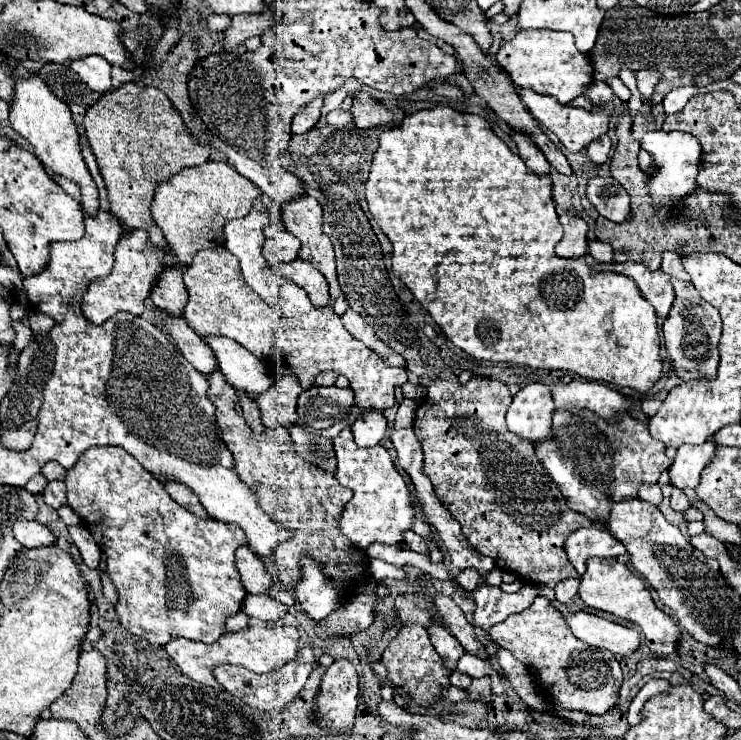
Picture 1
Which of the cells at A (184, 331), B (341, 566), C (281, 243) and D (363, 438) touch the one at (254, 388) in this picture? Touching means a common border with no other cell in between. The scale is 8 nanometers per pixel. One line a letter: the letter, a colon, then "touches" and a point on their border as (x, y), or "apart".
A: touches (212, 350)
B: touches (227, 382)
C: apart
D: apart

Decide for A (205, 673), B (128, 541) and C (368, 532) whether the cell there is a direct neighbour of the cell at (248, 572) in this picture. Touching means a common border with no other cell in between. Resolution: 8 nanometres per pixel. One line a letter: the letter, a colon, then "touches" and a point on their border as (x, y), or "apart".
A: apart
B: touches (238, 569)
C: apart

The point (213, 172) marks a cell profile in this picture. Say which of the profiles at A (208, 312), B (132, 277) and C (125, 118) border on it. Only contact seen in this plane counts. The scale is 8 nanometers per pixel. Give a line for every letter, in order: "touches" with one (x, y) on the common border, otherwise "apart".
A: touches (199, 252)
B: touches (175, 255)
C: touches (153, 198)

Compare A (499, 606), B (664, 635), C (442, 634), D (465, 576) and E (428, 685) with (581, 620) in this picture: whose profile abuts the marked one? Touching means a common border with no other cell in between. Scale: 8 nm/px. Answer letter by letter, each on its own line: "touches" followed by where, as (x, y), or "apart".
A: apart
B: touches (640, 632)
C: apart
D: apart
E: apart

